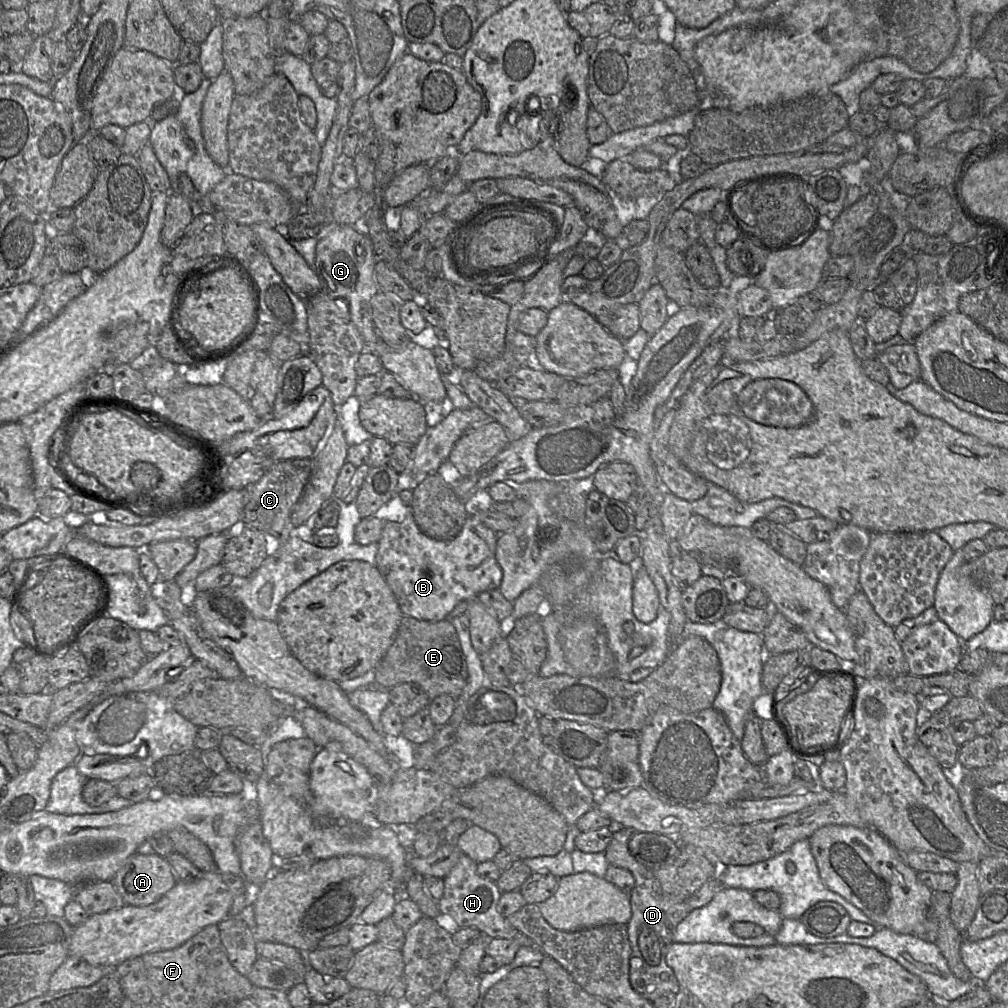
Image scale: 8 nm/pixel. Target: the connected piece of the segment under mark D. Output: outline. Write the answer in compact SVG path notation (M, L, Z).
M626 827L615 832L604 854L609 865L628 870L634 877L630 905L632 916L626 924L631 946L629 981L632 988L642 997L653 1002L666 994L677 994L681 989L673 970L666 963L666 954L673 943L676 926L691 912L686 901L673 900L660 890L655 873L638 863L629 853L628 844L634 832Z

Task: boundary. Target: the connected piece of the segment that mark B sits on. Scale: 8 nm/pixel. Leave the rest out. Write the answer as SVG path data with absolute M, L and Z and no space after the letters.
M411 506L403 522L384 522L376 554L376 567L394 593L403 615L418 620L441 621L460 601L476 598L481 592L498 589L503 572L496 559L498 534L471 516L459 535L451 541L437 541L423 534L416 525Z

